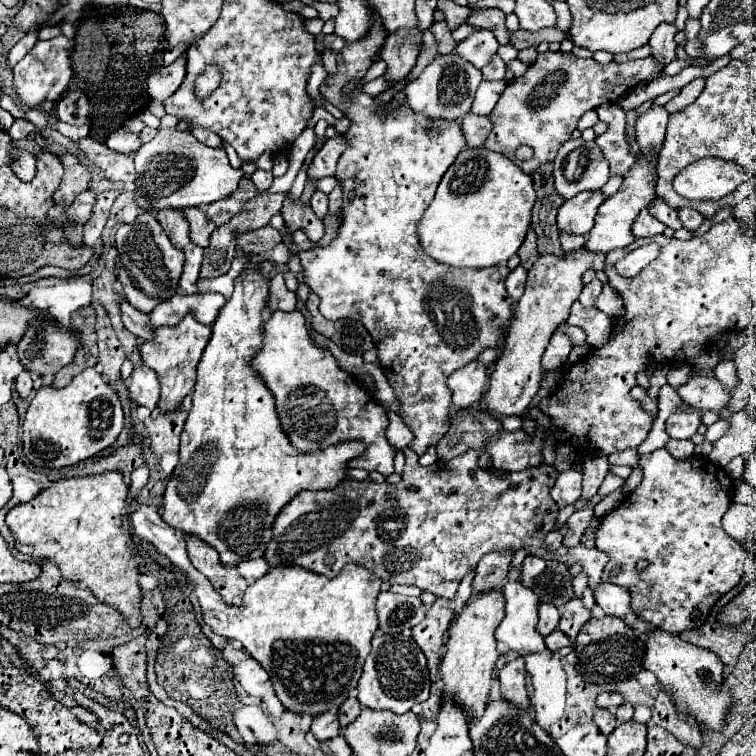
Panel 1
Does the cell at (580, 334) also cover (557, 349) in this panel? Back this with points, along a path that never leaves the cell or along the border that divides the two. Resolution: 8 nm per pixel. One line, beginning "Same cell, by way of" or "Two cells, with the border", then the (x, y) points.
Two cells, with the border (557, 330), (564, 332), (568, 336), (568, 339), (570, 339), (570, 343), (573, 347)

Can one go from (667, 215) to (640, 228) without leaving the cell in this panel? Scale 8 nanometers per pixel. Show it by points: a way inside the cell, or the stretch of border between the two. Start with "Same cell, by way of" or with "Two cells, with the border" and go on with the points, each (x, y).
Two cells, with the border (647, 208), (648, 213), (650, 213), (652, 217), (658, 219), (658, 221), (664, 223), (664, 225), (666, 225), (667, 228)

